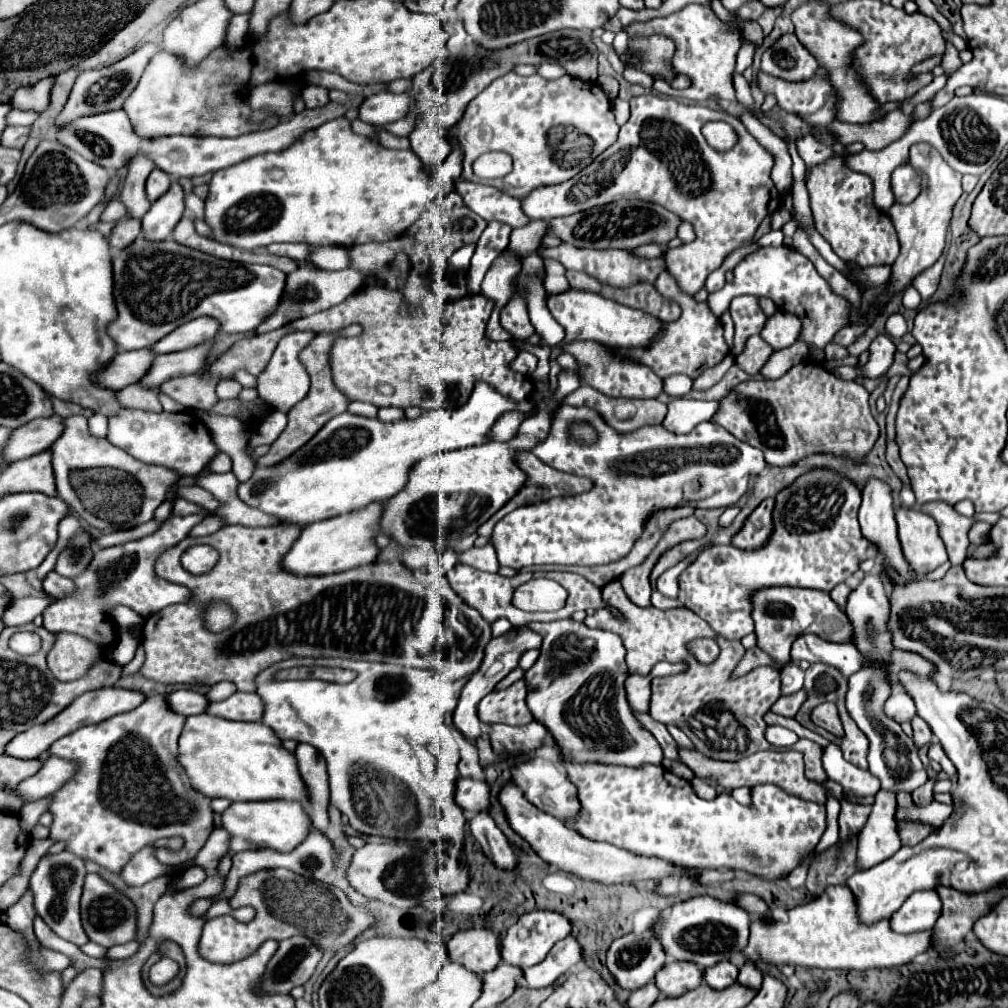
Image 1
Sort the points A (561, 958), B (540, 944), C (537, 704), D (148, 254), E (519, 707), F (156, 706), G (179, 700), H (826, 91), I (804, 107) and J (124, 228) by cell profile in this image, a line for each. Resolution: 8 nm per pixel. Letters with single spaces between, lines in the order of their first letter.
A
B
C
D
E
F
G
H I
J

